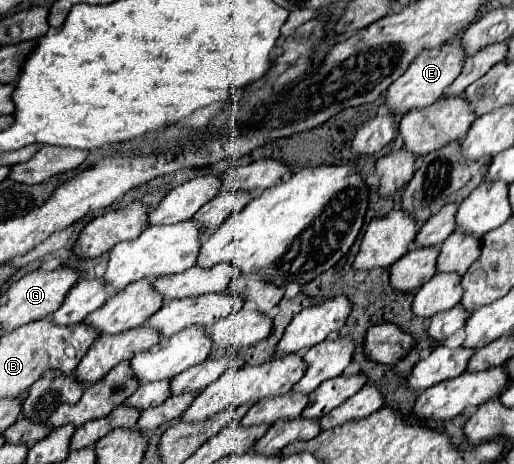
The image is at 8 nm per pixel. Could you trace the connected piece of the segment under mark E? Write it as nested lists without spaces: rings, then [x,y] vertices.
[[[448,41],[448,43],[444,43],[432,51],[422,51],[410,63],[408,71],[390,85],[388,97],[386,97],[386,109],[390,113],[404,115],[410,109],[422,109],[422,107],[432,105],[436,99],[440,99],[440,95],[444,95],[444,91],[460,75],[462,67],[464,67],[464,59],[466,59],[466,53],[458,41]]]

